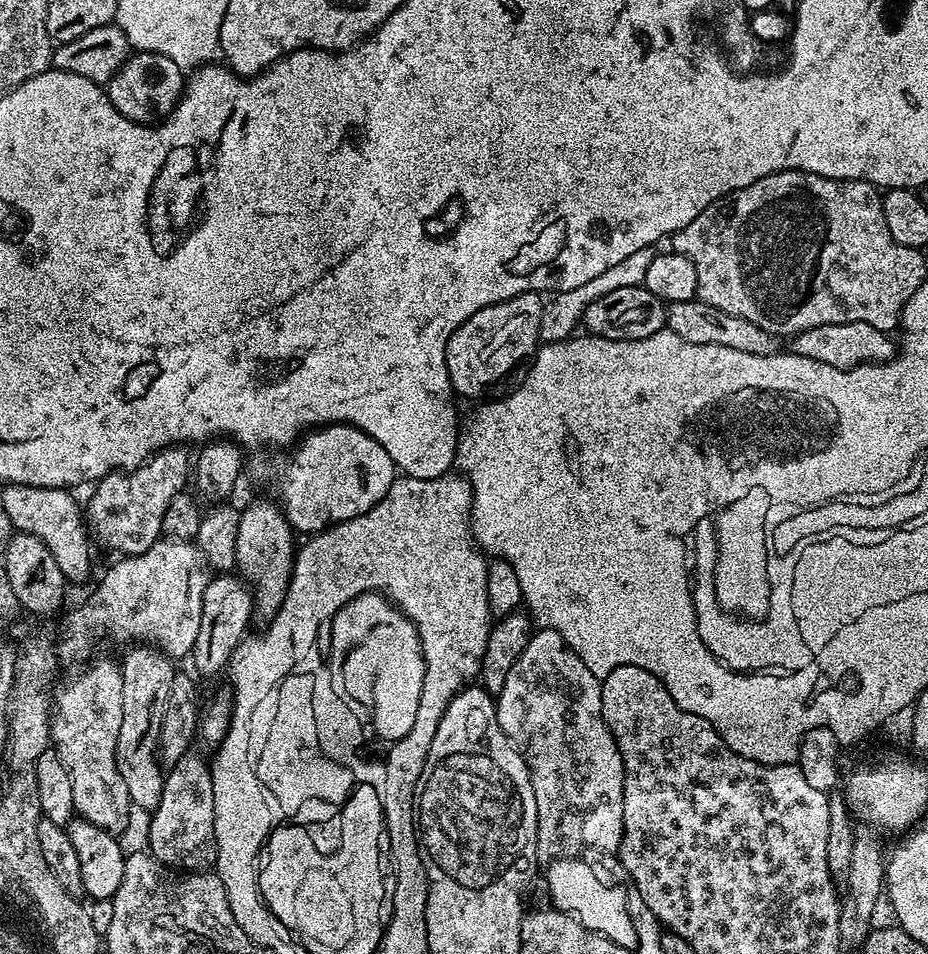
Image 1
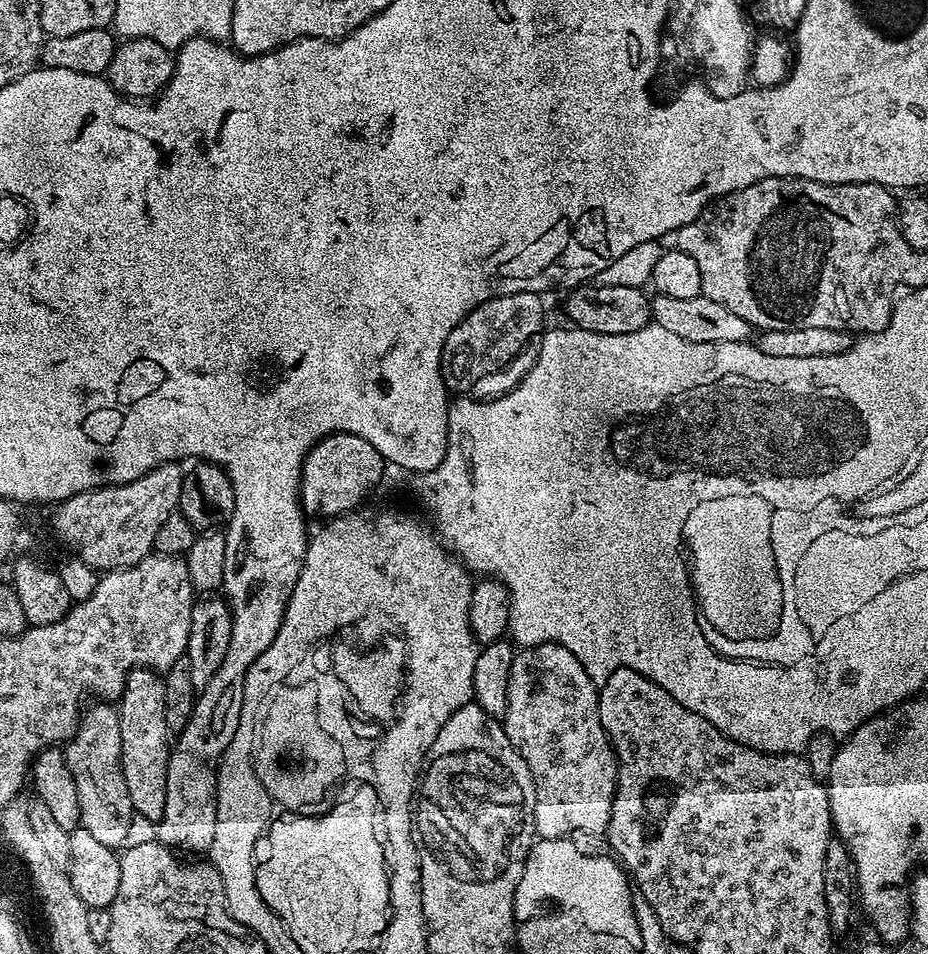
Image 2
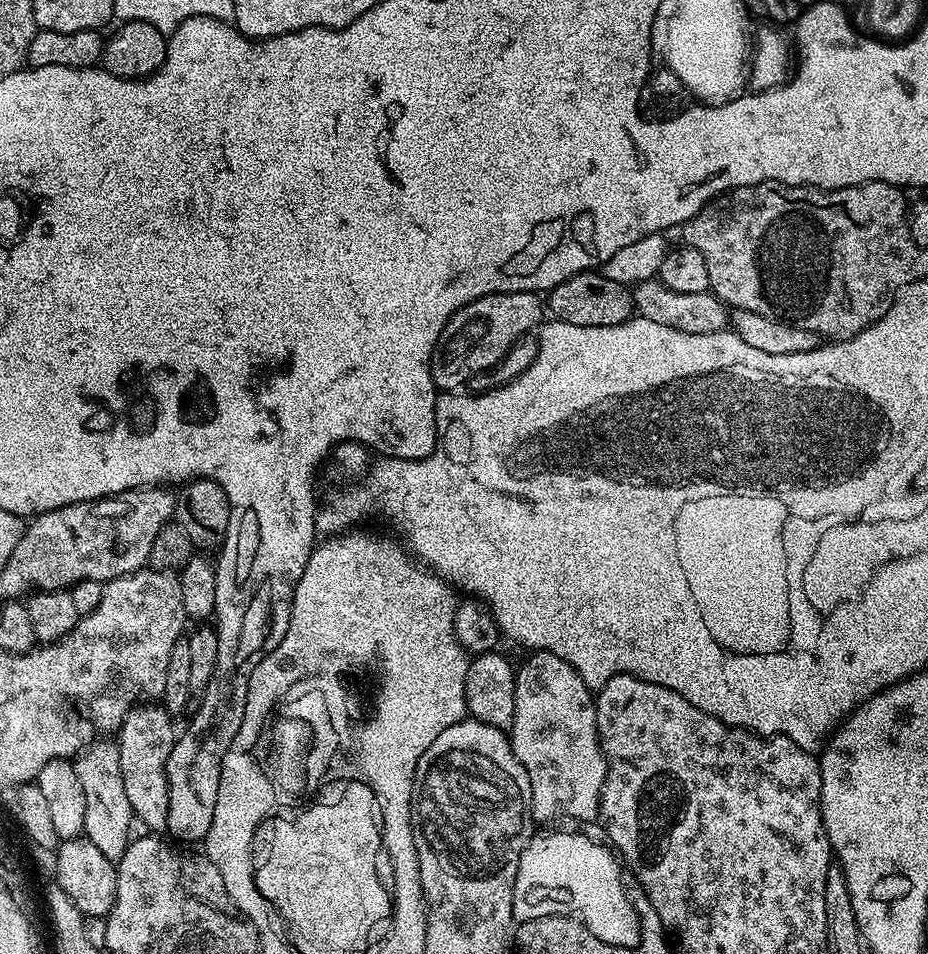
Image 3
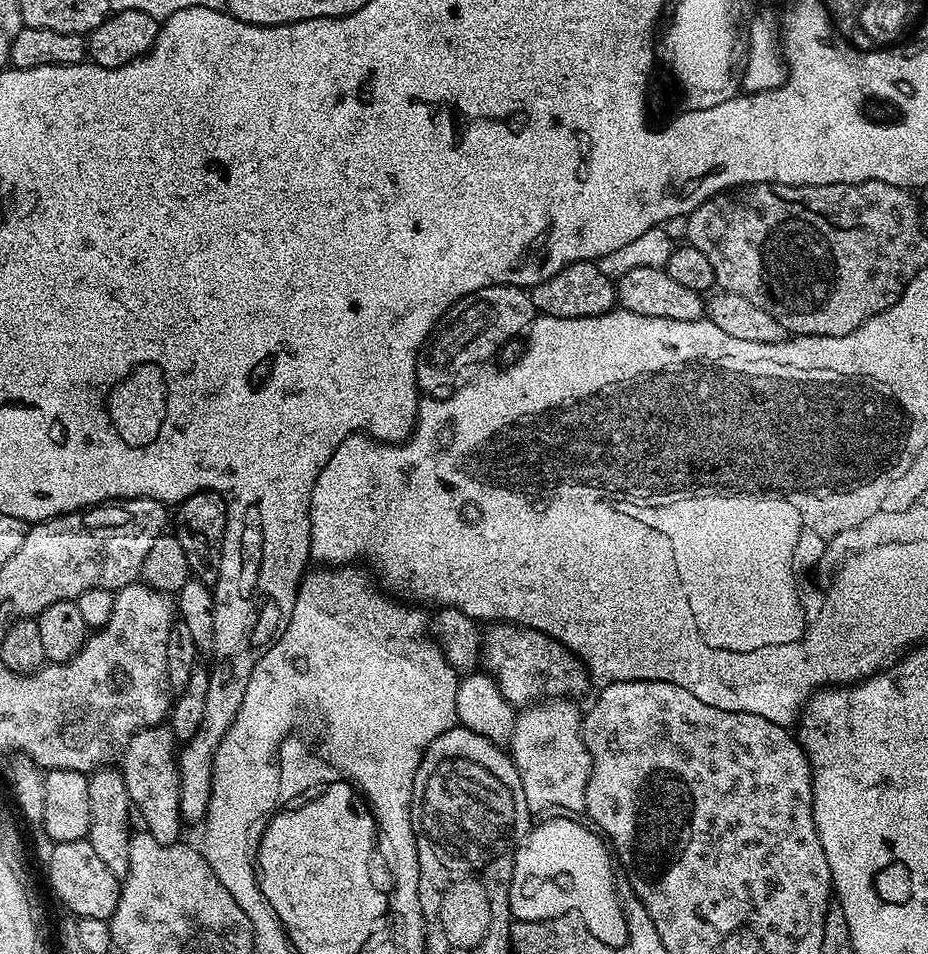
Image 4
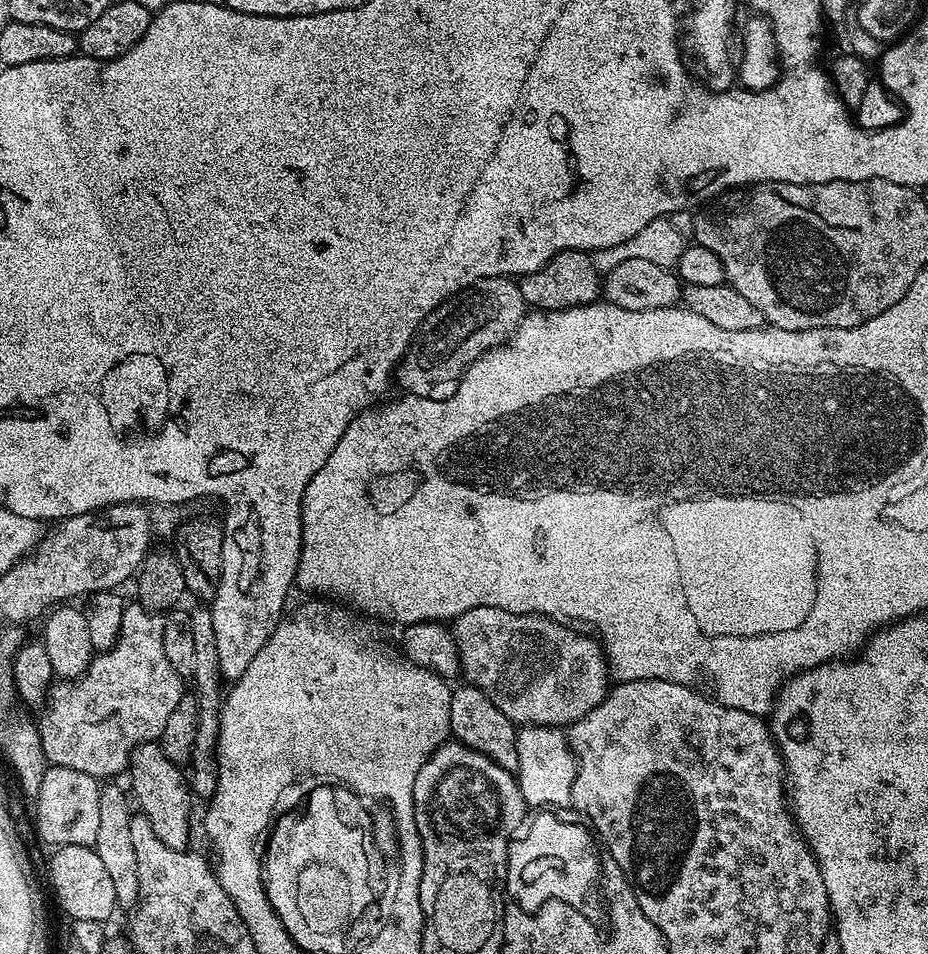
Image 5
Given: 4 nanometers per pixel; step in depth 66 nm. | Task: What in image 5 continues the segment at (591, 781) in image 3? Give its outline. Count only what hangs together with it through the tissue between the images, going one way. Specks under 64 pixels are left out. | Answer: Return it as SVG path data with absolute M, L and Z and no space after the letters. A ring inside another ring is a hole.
M524 726L517 731L516 734L516 753L518 754L518 766L516 767L514 776L519 783L520 793L524 799L525 805L532 810L544 810L549 806L554 806L550 804L565 804L567 805L572 799L572 787L574 786L574 778L576 777L576 756L572 753L572 748L568 744L568 737L566 735L565 729L563 727L558 728L533 728L531 726Z

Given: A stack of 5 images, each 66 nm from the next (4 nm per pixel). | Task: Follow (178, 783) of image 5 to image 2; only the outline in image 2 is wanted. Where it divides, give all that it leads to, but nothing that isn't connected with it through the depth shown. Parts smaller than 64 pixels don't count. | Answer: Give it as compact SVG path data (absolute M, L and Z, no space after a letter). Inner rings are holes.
M135 668L124 684L124 694L118 701L120 729L122 730L122 778L126 778L126 790L130 790L132 811L149 822L162 818L162 810L166 810L166 770L170 751L170 733L166 726L166 706L164 705L164 681L151 668Z

